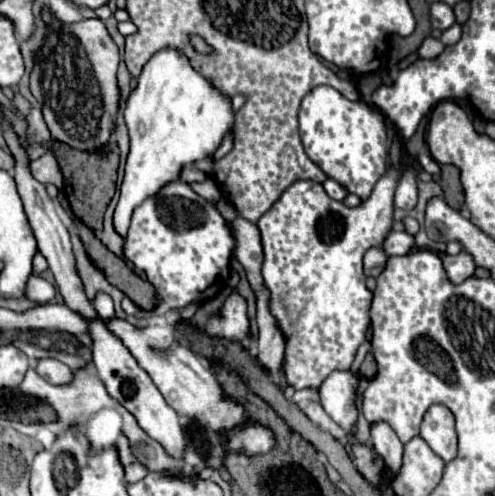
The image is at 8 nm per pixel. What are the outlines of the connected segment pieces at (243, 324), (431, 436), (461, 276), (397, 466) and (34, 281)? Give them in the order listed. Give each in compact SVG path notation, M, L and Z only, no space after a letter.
M231 294L221 310L211 316L211 324L205 330L209 336L235 338L243 340L249 336L249 318L247 318L247 302L239 294Z
M441 404L431 406L421 422L421 438L429 448L445 462L457 456L457 434L453 426L453 416Z
M459 252L457 256L443 254L441 260L443 260L443 268L445 268L445 272L447 272L447 278L449 278L453 284L461 284L463 280L471 278L473 272L475 272L473 258L469 258L469 254L465 254L465 252Z
M375 422L371 426L371 440L375 444L377 454L383 458L385 466L393 474L399 474L403 464L403 444L397 438L397 434L391 430L391 426L387 422Z
M33 274L33 276L29 278L29 282L27 282L25 296L27 296L29 300L37 302L37 304L47 304L47 302L53 300L55 288L53 288L47 280L43 280L43 278L39 278L39 276Z

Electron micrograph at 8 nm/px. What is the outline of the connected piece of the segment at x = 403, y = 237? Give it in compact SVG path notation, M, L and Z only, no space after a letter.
M389 232L385 242L381 244L381 248L385 250L385 254L389 256L401 256L401 254L407 254L411 252L413 248L413 236L407 234L407 232Z

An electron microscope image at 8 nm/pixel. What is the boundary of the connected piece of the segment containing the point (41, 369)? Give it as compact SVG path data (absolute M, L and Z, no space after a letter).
M55 358L37 360L35 372L39 376L43 376L47 382L53 382L53 384L65 384L71 378L71 368L65 366L63 362L57 362Z

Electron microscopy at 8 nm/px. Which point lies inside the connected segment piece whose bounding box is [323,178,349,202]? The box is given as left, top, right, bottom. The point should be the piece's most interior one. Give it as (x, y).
(334, 189)

